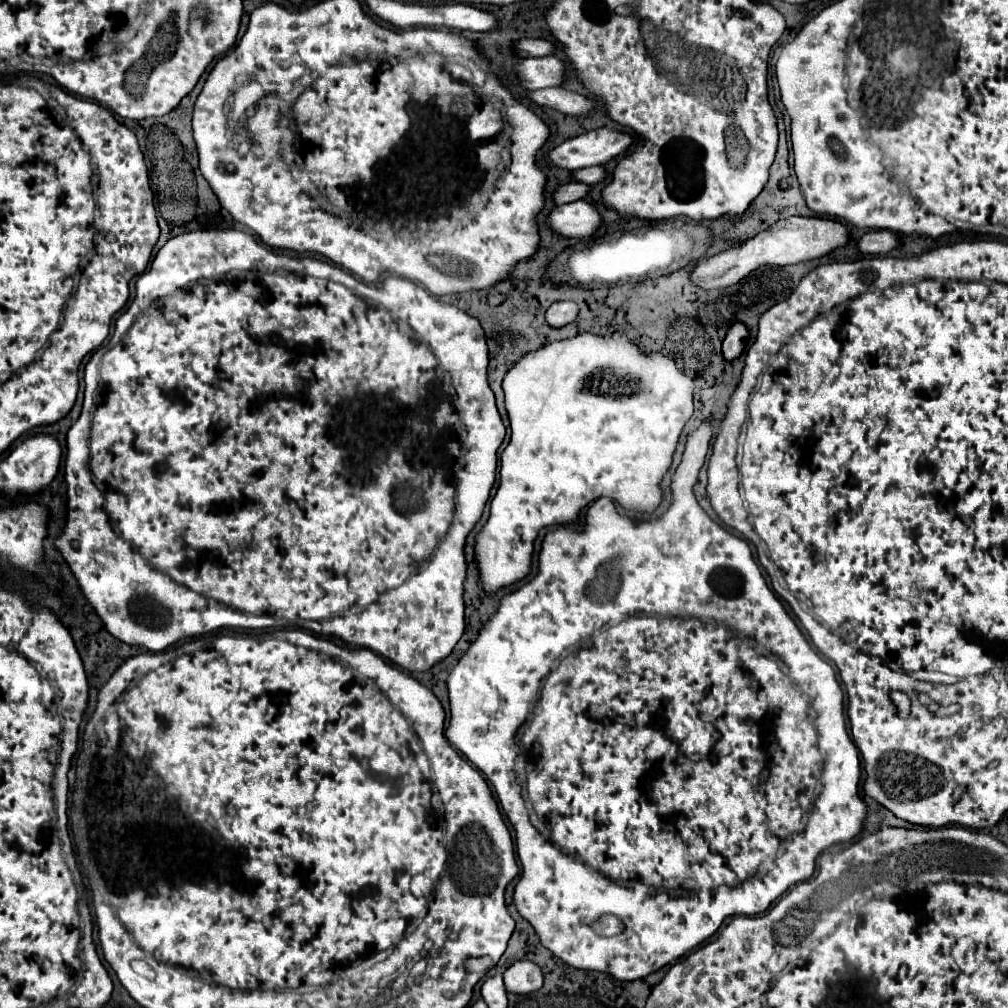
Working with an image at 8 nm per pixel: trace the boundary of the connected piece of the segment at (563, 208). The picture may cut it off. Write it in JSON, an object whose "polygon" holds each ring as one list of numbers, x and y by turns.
{"polygon":[[585,200,561,204,553,208,547,218,549,230,567,238,591,236,599,224,601,224,599,212]]}

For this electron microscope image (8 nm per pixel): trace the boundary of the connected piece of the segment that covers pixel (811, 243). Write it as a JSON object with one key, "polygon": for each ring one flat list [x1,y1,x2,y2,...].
{"polygon":[[793,216,775,222,773,226,759,232,755,238,743,242,741,246,723,250,711,258,699,258,693,270,689,272,689,280,701,290,727,288,731,284,737,284,741,278,757,270,759,266,787,266,787,264,799,264,805,260,821,258,833,248,843,246,845,242,847,242,847,228,843,224,823,218]]}

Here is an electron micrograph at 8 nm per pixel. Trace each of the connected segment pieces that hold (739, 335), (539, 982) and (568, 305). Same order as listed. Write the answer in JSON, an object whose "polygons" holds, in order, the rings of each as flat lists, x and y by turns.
{"polygons":[[[733,324,727,336,723,338,723,358,727,362,739,358,745,348,745,340,747,340,747,328,743,328,743,324]],[[523,960,507,968,507,972,503,974,503,982,505,982,507,992,527,996,543,986,543,972,537,964]],[[555,302,545,312,547,324,551,328,561,328,561,326,573,322,575,316,577,316,577,304,575,302]]]}

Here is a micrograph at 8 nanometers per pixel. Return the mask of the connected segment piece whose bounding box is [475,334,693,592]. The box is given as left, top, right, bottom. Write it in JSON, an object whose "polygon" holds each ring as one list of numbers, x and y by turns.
{"polygon":[[579,334,575,338,569,338,569,340,563,340,563,342,551,342,551,344,543,346,535,352,529,352,505,374,503,390,505,390,505,404,507,404,513,434,511,434,509,446,503,450,501,484,497,488,495,500,491,502,491,516,489,516,487,524,483,526,481,534,477,536,477,546,475,546,475,558,477,558,479,572,481,572,481,584,483,584,483,590,487,590,487,592,495,592,503,586,509,586,509,584,525,578,529,574,529,564,531,564,531,554,533,554,533,540,537,538,537,532,545,526,551,526,551,524,575,522,581,508,591,504,595,498,607,496,611,500,617,500,625,508,645,510,645,512,655,510,661,502,659,482,661,482,663,474,667,472,667,468,671,466,671,456,675,452,681,428,685,426,685,422,693,414,693,380,689,376,681,374,671,358,667,358,663,354,657,354,657,352,647,354,639,346,631,344,621,334,613,334,609,338,599,338,595,334]]}

